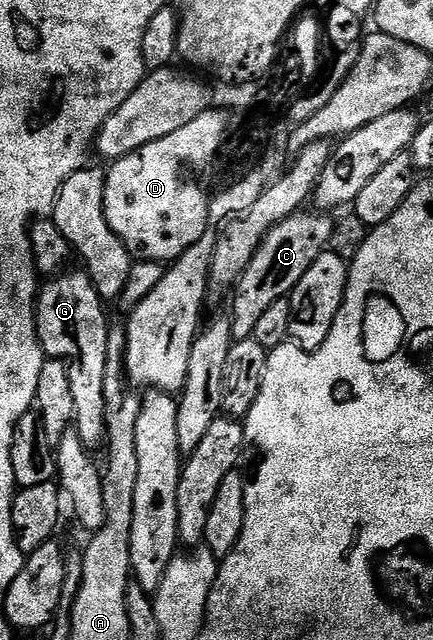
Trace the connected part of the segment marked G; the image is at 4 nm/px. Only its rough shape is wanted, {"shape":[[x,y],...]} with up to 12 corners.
{"shape":[[86,272],[37,294],[35,333],[69,368],[73,428],[107,441],[109,314]]}

